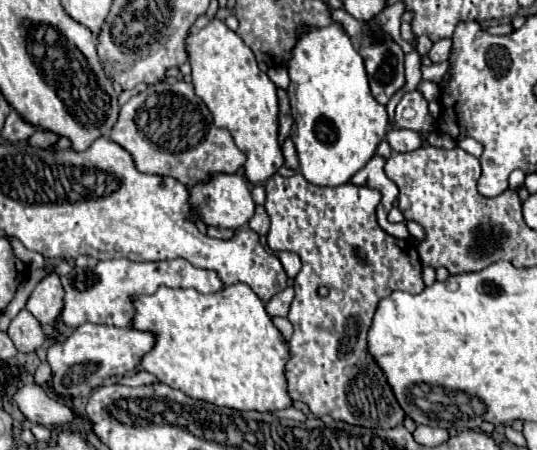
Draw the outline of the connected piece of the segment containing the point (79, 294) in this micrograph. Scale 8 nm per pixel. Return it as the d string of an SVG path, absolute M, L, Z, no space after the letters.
M129 258L97 262L93 268L73 268L67 276L61 278L65 288L65 306L57 318L59 324L77 328L85 322L109 324L117 328L127 328L133 318L133 294L153 294L159 286L171 288L195 288L197 292L219 292L223 282L213 270L195 268L185 258L165 260L165 262L133 262Z

